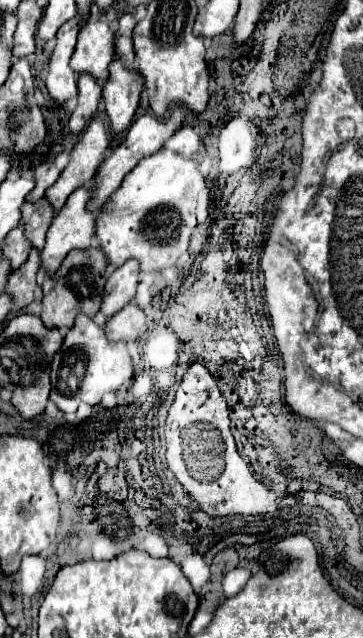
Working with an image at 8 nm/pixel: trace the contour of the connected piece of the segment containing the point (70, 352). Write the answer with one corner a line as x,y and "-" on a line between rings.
86,314
76,316
74,328
66,334
60,354
56,354
50,370
52,392
50,400
62,412
74,412
80,404
96,406
104,394
116,392
132,378
132,360
126,342
108,342
104,330

